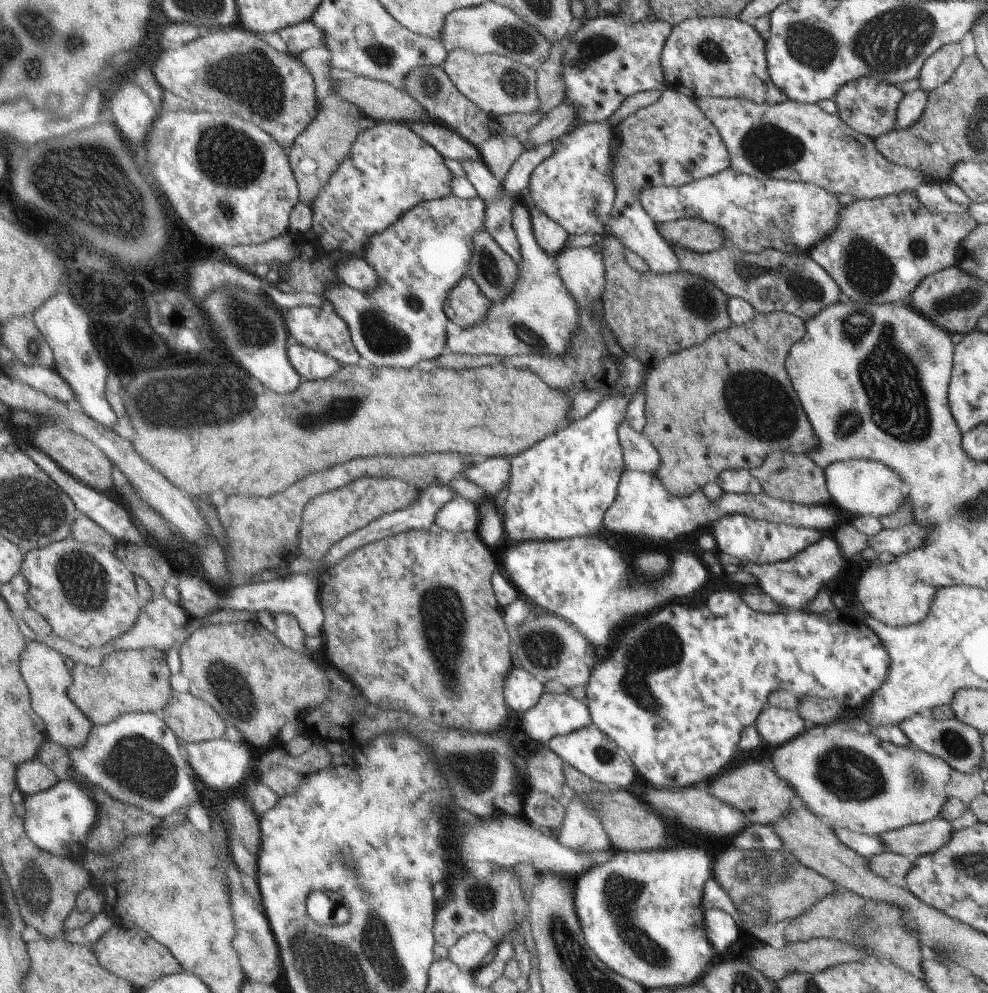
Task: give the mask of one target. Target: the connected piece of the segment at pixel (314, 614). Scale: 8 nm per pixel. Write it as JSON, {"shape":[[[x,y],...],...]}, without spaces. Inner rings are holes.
{"shape":[[[310,572],[305,574],[287,574],[283,579],[275,579],[260,583],[247,583],[218,592],[220,608],[233,610],[248,610],[249,612],[269,612],[272,616],[277,613],[294,614],[307,635],[317,636],[323,632],[325,612],[319,600],[320,582],[312,577]]]}

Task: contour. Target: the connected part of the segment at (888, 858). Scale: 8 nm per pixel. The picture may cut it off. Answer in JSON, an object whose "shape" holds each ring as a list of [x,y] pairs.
{"shape":[[[881,850],[867,858],[871,870],[893,885],[905,888],[904,876],[911,869],[912,859]]]}

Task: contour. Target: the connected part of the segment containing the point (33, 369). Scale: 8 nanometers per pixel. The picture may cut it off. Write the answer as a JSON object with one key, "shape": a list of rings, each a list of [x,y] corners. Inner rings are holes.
{"shape":[[[16,358],[10,368],[3,366],[7,376],[13,379],[23,380],[61,402],[68,405],[77,404],[78,396],[73,387],[67,382],[56,369],[50,369],[39,365],[25,365]],[[5,368],[5,369],[4,369]]]}

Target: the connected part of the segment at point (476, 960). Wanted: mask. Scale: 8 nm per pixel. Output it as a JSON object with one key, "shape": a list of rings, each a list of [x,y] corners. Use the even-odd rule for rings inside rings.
{"shape":[[[468,932],[467,935],[461,936],[459,940],[456,940],[447,949],[447,959],[455,962],[457,968],[461,968],[465,971],[472,971],[473,969],[479,968],[487,960],[490,959],[495,950],[496,942],[494,942],[485,932]]]}

